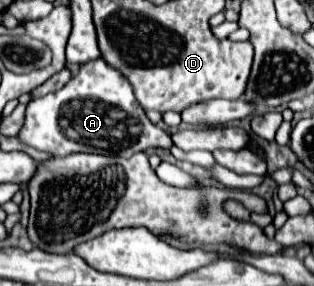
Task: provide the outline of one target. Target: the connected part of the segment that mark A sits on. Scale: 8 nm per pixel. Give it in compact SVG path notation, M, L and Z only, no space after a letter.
M103 59L81 65L81 71L59 91L33 99L17 137L39 151L65 157L71 153L99 153L131 157L155 147L171 147L171 137L153 125L137 105L127 79Z

